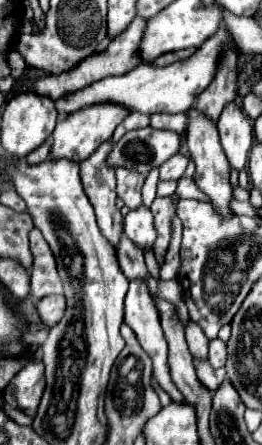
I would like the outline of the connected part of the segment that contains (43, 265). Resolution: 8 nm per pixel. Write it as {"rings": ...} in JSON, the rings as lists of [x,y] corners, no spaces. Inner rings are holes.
{"rings":[[[36,227],[30,233],[30,249],[32,249],[32,257],[34,257],[34,263],[30,269],[30,275],[32,275],[30,293],[36,299],[42,299],[46,295],[62,295],[64,289],[62,289],[62,281],[60,281],[58,269],[56,269],[54,255],[52,255],[48,243],[44,241],[40,229],[36,229]]]}

